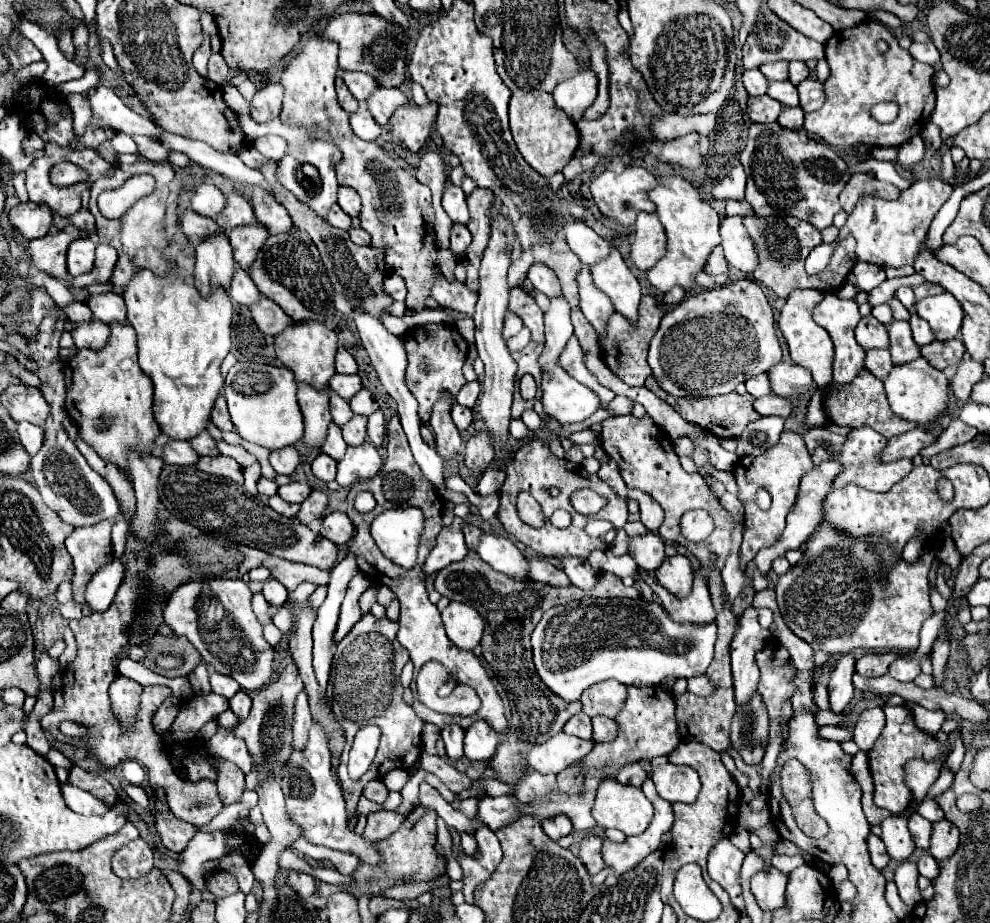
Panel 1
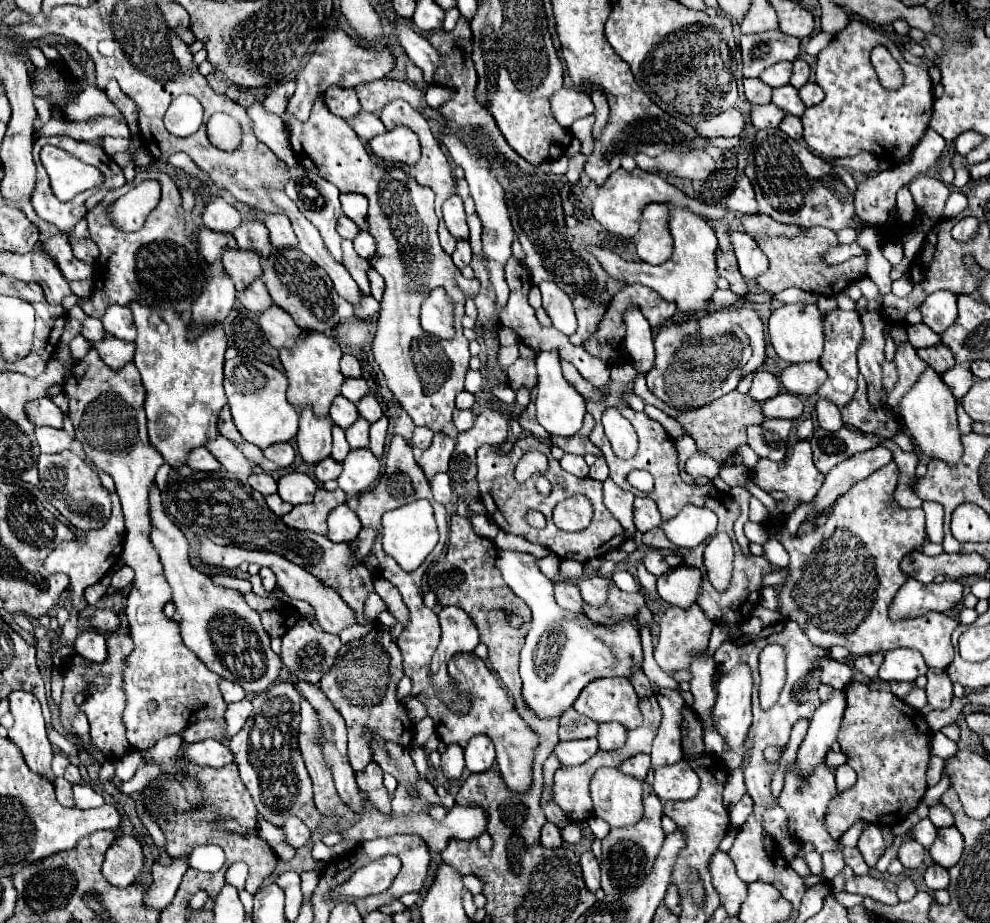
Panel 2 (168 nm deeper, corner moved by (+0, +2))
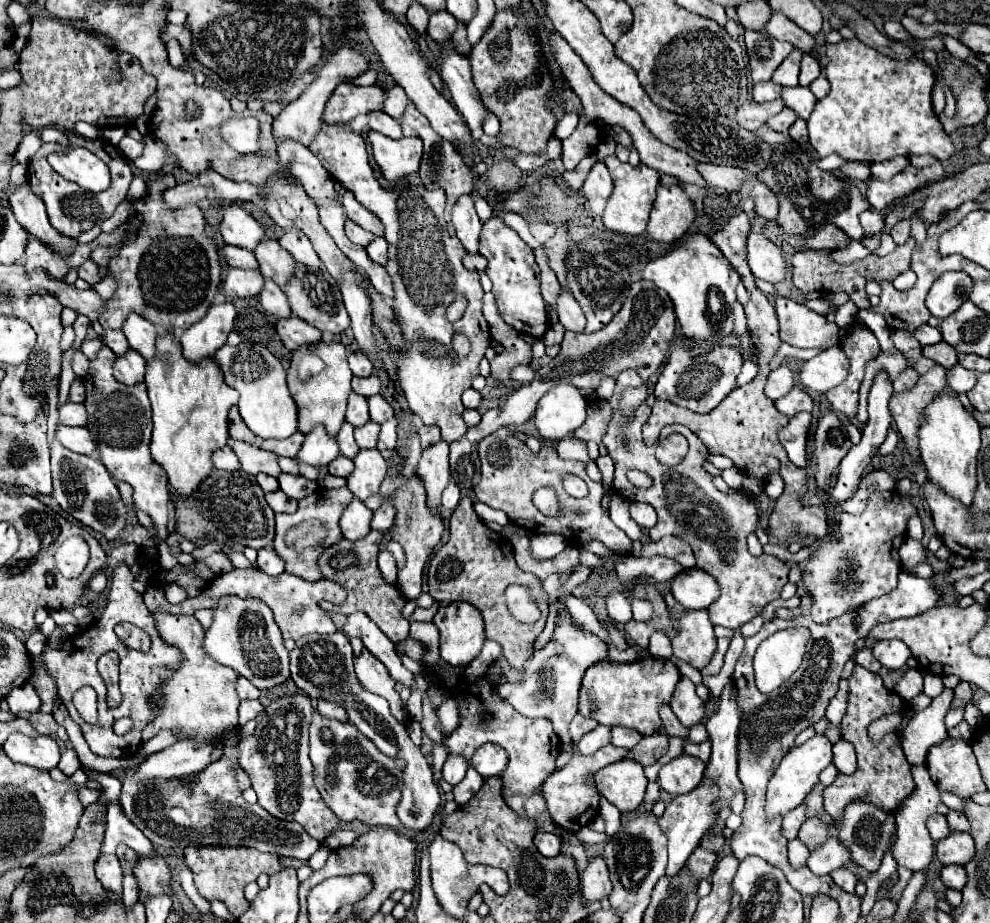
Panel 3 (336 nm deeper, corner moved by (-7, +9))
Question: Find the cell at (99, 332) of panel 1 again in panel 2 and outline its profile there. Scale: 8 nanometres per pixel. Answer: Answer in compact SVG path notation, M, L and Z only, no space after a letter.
M107 336L105 340L101 340L101 342L95 344L95 350L103 358L103 362L107 366L111 366L111 370L119 370L127 362L133 360L135 344L133 342L123 342L123 340L113 338L113 336Z

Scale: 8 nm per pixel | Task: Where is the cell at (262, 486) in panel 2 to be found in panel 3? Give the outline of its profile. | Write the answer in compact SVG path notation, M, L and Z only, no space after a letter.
M258 473L258 475L256 475L256 481L258 481L258 485L262 487L264 493L268 493L268 491L278 491L278 489L280 489L278 479L276 479L276 477L270 477L270 475L266 475L266 473Z

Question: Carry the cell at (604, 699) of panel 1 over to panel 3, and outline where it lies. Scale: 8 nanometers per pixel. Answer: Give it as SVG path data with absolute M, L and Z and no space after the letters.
M644 659L634 663L606 661L586 671L582 679L578 713L596 719L600 725L624 725L636 729L642 735L652 735L662 727L662 721L656 713L658 705L668 703L680 679L681 674L676 665L666 659Z

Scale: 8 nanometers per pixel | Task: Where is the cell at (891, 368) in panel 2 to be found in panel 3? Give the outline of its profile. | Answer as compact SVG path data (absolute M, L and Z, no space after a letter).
M906 367L896 379L894 379L894 391L906 391L914 385L914 379L918 379L918 373L912 367Z

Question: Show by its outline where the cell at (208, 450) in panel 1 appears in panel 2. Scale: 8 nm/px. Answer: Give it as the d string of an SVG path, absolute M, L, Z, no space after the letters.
M219 434L219 436L217 436L213 442L209 442L205 448L223 464L225 470L233 472L235 476L239 476L239 480L247 482L247 478L251 475L251 472L253 472L253 466L251 466L251 462L243 456L243 452L241 452L235 444L231 444L225 436Z

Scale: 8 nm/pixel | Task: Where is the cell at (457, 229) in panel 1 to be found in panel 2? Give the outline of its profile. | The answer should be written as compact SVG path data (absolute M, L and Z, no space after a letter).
M459 240L457 242L457 248L453 252L453 262L455 262L455 266L459 270L463 270L465 266L469 266L469 262L471 262L471 246L469 246L467 240Z

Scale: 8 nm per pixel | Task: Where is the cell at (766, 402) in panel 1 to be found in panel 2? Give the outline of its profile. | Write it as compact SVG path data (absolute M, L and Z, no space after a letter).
M781 392L775 398L763 402L763 414L767 418L787 418L787 420L795 420L795 418L799 418L803 414L803 402L795 394Z

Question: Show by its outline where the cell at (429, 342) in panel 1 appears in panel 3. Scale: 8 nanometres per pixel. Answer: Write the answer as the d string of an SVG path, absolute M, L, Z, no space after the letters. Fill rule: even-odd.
M322 123L320 133L310 143L310 151L318 155L320 163L336 181L352 191L356 199L384 223L384 239L388 241L386 271L394 285L392 311L394 321L402 329L402 343L396 349L400 387L410 409L422 417L424 425L438 425L442 439L448 443L458 441L468 429L462 419L464 405L460 395L478 375L478 363L490 347L490 331L482 315L484 291L478 271L470 271L462 265L466 249L446 231L444 191L440 187L430 191L424 185L410 185L408 181L382 187L370 165L362 135L348 125ZM456 291L468 297L468 309L460 321L448 323L444 319L444 309ZM456 333L466 335L470 341L470 353L466 357L454 355L452 339Z

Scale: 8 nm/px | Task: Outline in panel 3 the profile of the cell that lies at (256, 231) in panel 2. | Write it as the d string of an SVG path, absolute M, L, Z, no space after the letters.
M264 239L254 249L254 255L260 263L260 271L264 277L274 279L280 287L284 287L294 273L294 257L280 247L276 239Z

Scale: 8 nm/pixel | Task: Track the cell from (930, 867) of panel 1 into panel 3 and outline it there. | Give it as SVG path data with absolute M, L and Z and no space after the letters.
M946 865L946 867L942 867L940 881L948 889L962 889L966 885L966 871L962 865Z

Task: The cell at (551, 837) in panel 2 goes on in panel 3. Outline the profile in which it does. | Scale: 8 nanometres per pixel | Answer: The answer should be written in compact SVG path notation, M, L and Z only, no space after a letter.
M538 833L534 837L534 843L536 843L538 851L542 855L546 855L546 857L554 857L562 849L562 839L558 835L554 835L554 833Z

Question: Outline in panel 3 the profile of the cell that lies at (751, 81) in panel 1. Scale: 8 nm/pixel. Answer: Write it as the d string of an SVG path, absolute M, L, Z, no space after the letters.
M762 81L762 83L754 83L752 95L754 95L754 101L764 103L764 101L778 99L780 97L780 91L782 91L782 85L778 85L774 81Z

